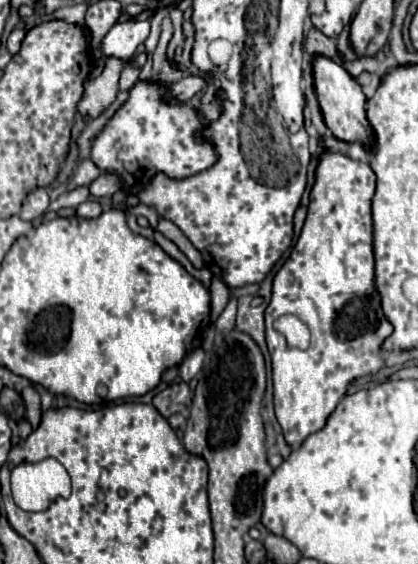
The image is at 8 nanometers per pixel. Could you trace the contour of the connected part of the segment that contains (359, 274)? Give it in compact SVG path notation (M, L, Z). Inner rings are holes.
M324 151L320 157L318 157L318 167L316 167L316 181L312 185L312 191L310 191L310 203L308 203L308 215L306 215L306 221L304 221L304 227L300 231L300 237L290 253L290 257L284 261L284 265L280 267L280 271L274 275L274 281L272 281L272 299L264 311L264 317L266 317L266 343L268 343L268 351L272 355L272 381L274 381L274 409L276 409L276 417L278 417L278 423L284 431L284 437L286 441L296 447L300 445L310 433L314 431L320 431L324 425L326 425L326 419L328 415L334 411L334 407L338 405L338 401L346 395L346 389L350 385L350 381L366 375L366 373L376 373L380 371L380 367L384 367L384 351L382 351L382 343L384 339L392 333L392 325L390 321L384 317L382 313L382 307L380 307L380 295L378 295L378 289L374 285L374 247L372 247L372 195L374 195L374 187L376 187L376 175L374 171L370 169L368 163L362 163L362 161L356 161L356 159L350 159L348 155L344 153L336 153L336 151ZM282 315L296 315L302 323L308 325L310 333L312 333L312 341L310 341L310 347L308 349L290 349L286 345L286 339L284 335L280 335L272 323L282 317Z

